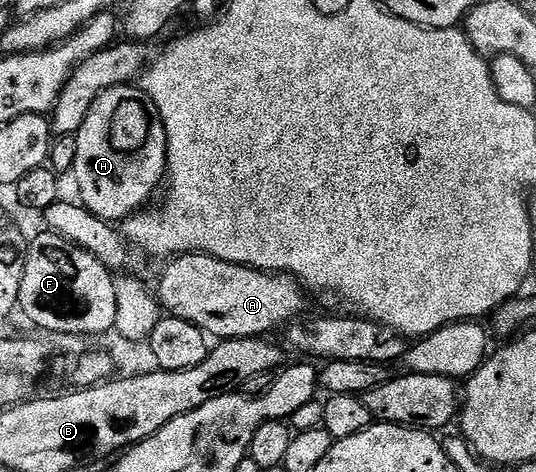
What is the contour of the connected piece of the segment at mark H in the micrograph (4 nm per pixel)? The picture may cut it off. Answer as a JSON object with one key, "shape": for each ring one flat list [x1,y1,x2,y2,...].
{"shape":[[129,84,126,86,115,86,109,90,103,90,98,96,98,100,94,100,94,104,90,108,90,112,86,116,86,120,82,124,82,128,74,135,76,142,76,159,73,160,72,166,76,169,76,186,80,189,79,201,89,210,95,218,102,218,105,222,113,224,123,223,132,217,133,214,143,211,149,205,148,202,152,198,152,193,156,189,161,189,162,183,165,181,168,173,168,141,166,140,166,128,160,119,160,110,148,99,148,93,139,85]]}

